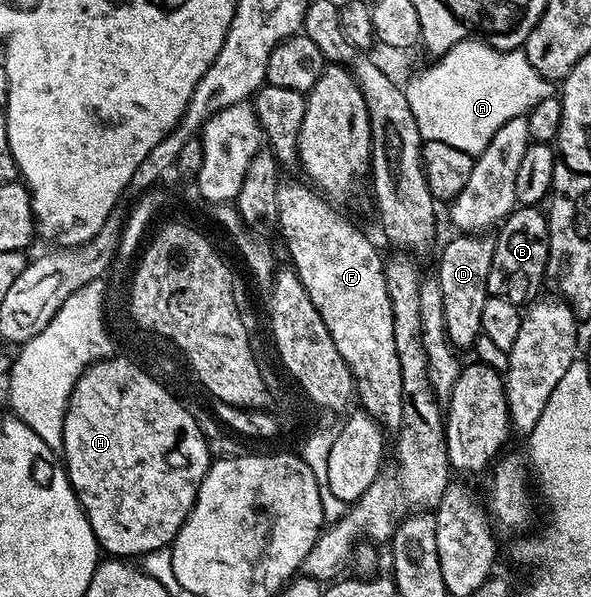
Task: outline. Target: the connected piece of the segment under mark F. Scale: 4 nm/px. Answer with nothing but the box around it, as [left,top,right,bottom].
[276,177,402,429]

